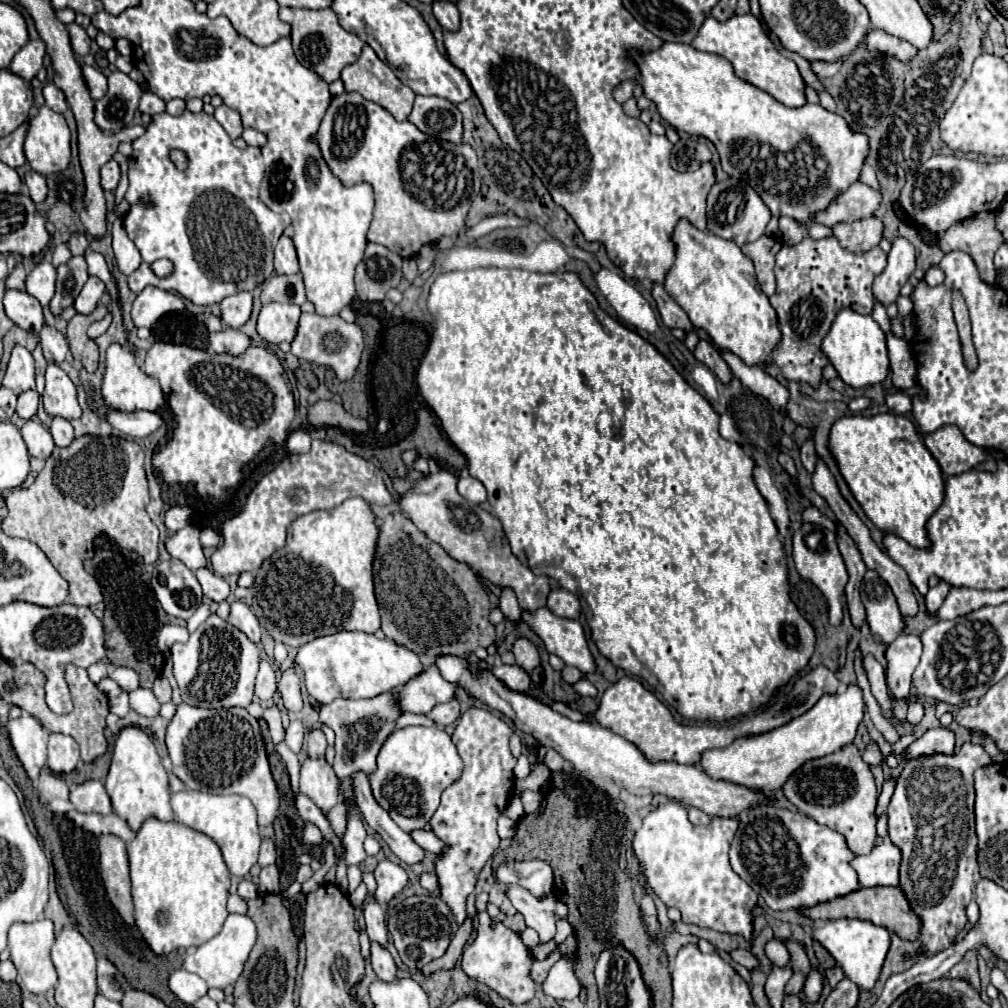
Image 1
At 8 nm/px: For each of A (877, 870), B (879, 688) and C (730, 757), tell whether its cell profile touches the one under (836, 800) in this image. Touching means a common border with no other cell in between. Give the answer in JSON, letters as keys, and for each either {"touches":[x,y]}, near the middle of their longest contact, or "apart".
{"A":{"touches":[865,853]},"B":"apart","C":{"touches":[811,759]}}

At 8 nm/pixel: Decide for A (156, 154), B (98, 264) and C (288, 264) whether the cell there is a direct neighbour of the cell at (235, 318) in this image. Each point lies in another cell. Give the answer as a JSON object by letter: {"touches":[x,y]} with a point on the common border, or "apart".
{"A":{"touches":[234,294]},"B":"apart","C":"apart"}

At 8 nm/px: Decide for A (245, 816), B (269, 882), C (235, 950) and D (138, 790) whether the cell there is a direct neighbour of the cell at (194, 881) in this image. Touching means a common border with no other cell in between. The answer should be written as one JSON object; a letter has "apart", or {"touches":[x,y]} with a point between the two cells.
{"A":{"touches":[211,840]},"B":"apart","C":{"touches":[218,932]},"D":{"touches":[155,818]}}

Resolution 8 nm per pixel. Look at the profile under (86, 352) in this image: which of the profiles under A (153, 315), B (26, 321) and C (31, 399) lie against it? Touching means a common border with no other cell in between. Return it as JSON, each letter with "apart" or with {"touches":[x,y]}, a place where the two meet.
{"A":"apart","B":"apart","C":"apart"}

